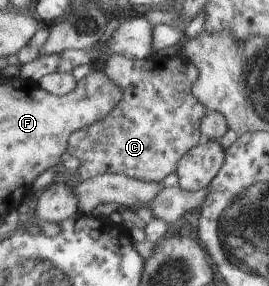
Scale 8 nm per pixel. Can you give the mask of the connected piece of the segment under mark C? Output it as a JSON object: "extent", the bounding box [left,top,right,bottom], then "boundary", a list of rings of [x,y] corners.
{"extent":[67,54,208,183],"boundary":[[[114,54],[107,58],[104,70],[123,89],[124,95],[107,116],[71,134],[67,156],[81,160],[77,171],[83,179],[105,173],[122,173],[145,182],[161,183],[166,176],[175,172],[179,159],[204,140],[200,122],[208,111],[192,93],[193,83],[198,77],[197,67],[183,57],[162,58],[155,55],[139,60]]]}

